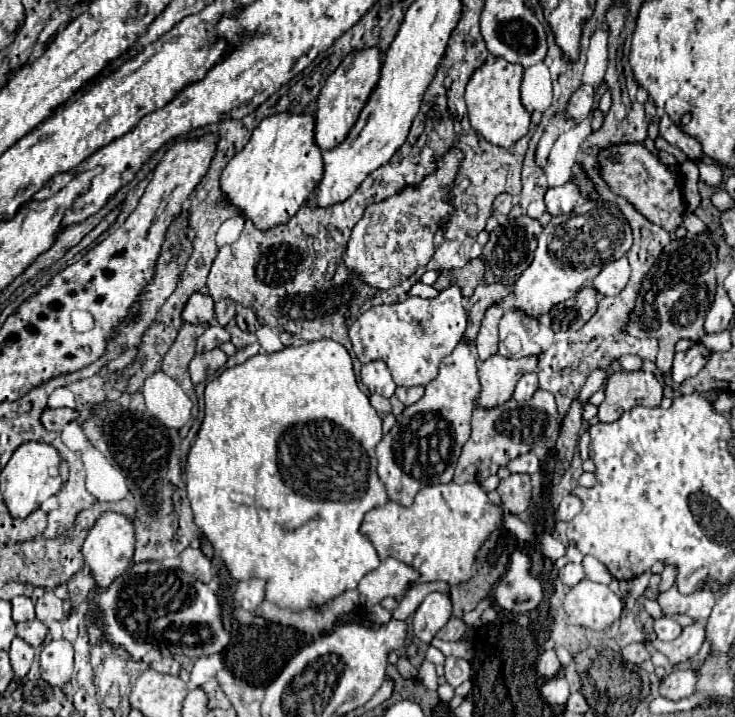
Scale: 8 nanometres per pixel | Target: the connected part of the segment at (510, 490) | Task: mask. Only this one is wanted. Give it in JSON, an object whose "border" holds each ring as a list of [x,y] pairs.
{"border":[[[511,474],[501,480],[497,492],[503,500],[503,508],[511,514],[521,514],[531,502],[531,478],[527,474]]]}

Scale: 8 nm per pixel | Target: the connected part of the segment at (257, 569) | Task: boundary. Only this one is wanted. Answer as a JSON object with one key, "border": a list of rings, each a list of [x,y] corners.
{"border":[[[315,340],[303,346],[287,346],[273,354],[255,354],[247,362],[223,370],[217,378],[213,378],[205,388],[205,418],[199,430],[197,440],[189,448],[187,466],[185,466],[185,484],[187,496],[191,502],[193,518],[197,528],[207,536],[215,554],[223,560],[225,568],[235,580],[249,580],[261,578],[265,580],[265,600],[287,608],[293,612],[301,612],[309,606],[321,608],[333,598],[341,596],[347,590],[355,590],[359,580],[379,566],[379,556],[373,544],[359,532],[363,516],[387,504],[387,490],[377,476],[377,460],[375,460],[375,446],[381,440],[381,418],[377,410],[371,406],[369,398],[359,390],[353,362],[349,352],[335,340]]]}

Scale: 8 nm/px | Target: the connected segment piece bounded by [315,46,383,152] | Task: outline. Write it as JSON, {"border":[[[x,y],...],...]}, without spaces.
{"border":[[[365,48],[365,50],[353,50],[343,58],[339,68],[327,78],[319,98],[317,98],[317,112],[315,112],[315,142],[325,152],[341,144],[353,124],[357,122],[369,94],[377,86],[377,80],[381,76],[381,50],[379,48]]]}

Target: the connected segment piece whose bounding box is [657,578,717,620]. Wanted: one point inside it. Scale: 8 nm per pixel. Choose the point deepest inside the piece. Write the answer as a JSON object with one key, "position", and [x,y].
{"position":[698,606]}

